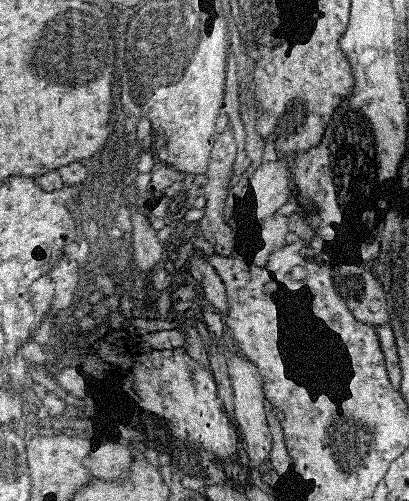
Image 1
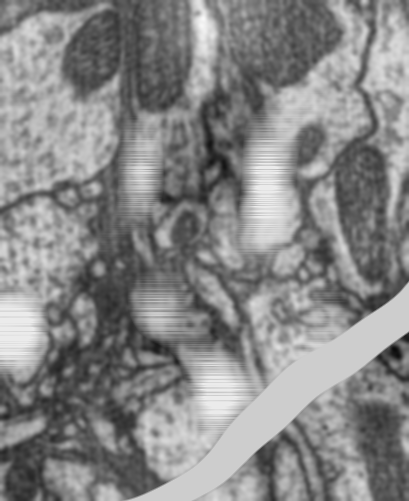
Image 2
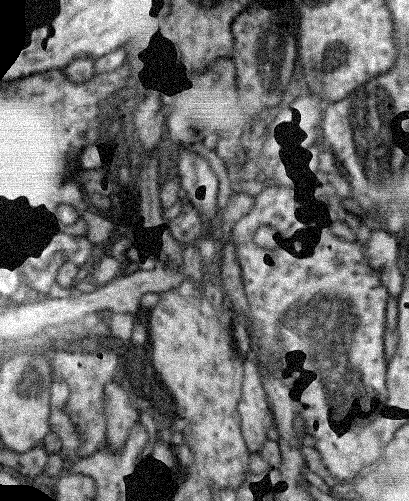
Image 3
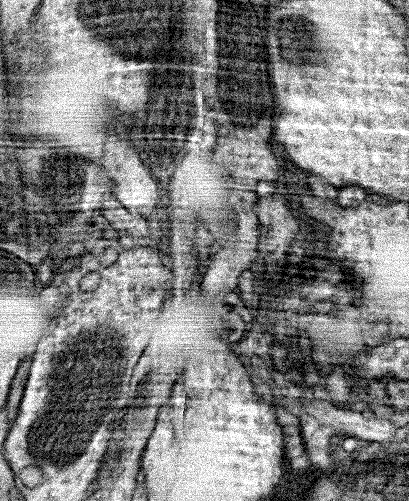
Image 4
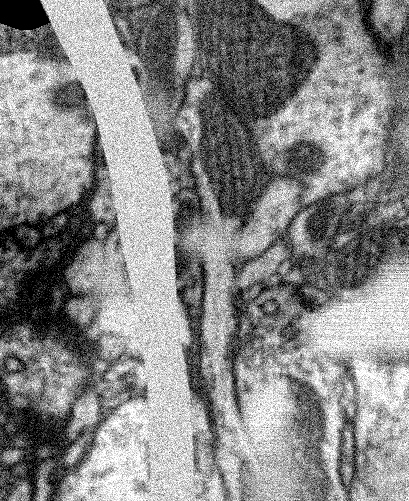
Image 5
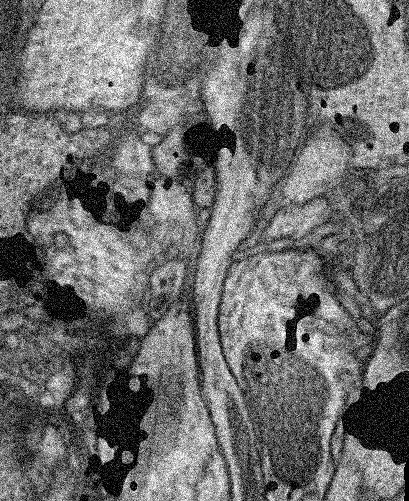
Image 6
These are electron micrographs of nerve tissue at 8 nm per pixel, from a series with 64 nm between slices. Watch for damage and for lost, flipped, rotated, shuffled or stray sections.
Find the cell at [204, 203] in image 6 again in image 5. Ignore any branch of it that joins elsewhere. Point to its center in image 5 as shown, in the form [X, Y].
[194, 294]

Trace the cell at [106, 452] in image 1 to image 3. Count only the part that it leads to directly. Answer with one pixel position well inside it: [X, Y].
[121, 417]

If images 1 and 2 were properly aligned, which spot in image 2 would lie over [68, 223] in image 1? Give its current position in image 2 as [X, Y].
[93, 241]

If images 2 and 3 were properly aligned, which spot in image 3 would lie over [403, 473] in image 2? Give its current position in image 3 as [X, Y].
[364, 389]

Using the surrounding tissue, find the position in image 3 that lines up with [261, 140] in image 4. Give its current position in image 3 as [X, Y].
[180, 10]

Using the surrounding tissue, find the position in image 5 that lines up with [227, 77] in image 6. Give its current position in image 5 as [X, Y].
[187, 115]

